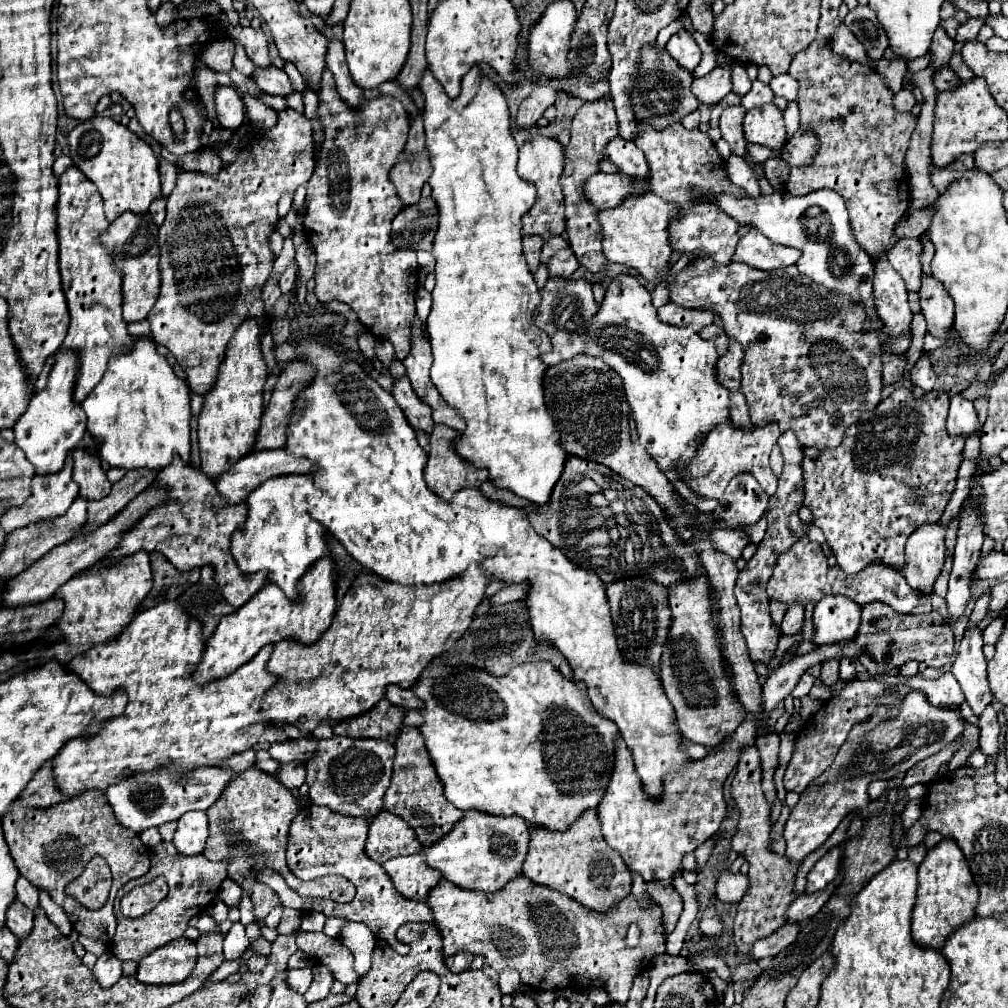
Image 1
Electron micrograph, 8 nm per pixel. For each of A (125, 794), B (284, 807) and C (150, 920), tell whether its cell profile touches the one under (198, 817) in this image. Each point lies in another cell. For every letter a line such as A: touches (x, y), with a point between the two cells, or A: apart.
A: touches (190, 811)
B: touches (208, 831)
C: touches (183, 854)

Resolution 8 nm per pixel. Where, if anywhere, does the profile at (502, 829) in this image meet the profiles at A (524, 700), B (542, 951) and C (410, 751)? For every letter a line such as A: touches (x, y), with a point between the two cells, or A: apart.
A: touches (498, 815)
B: touches (479, 890)
C: touches (446, 833)

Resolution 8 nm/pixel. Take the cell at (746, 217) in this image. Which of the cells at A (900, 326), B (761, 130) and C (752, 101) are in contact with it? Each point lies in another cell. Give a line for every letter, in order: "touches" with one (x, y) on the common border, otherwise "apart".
A: touches (877, 308)
B: apart
C: apart

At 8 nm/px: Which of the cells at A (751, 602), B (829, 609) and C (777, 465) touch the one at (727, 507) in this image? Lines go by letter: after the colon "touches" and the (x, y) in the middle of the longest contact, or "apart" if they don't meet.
A: touches (766, 505)
B: apart
C: apart

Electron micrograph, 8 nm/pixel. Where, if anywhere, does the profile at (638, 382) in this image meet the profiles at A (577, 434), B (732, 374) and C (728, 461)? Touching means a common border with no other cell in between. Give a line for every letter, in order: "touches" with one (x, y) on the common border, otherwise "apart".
A: touches (622, 386)
B: touches (716, 377)
C: touches (714, 427)

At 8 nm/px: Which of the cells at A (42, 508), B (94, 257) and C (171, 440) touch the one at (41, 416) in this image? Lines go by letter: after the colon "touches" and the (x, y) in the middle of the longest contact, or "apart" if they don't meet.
A: touches (53, 472)
B: touches (77, 370)
C: touches (84, 414)

